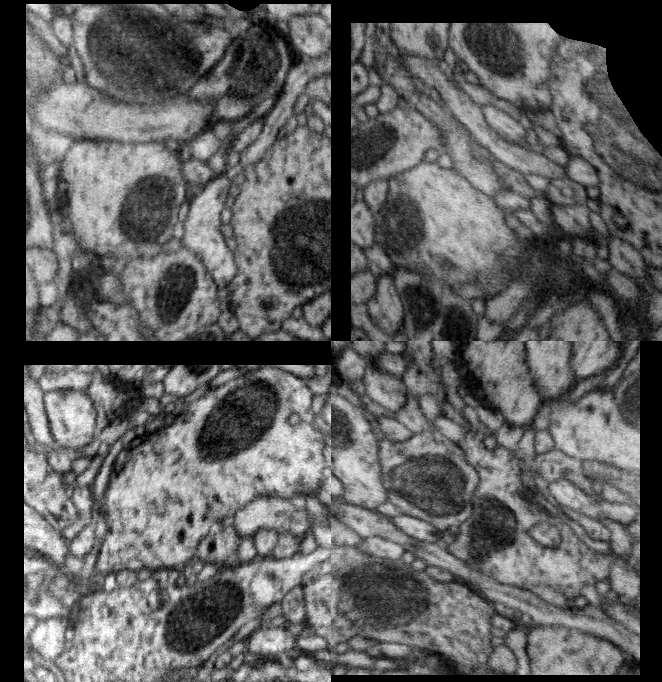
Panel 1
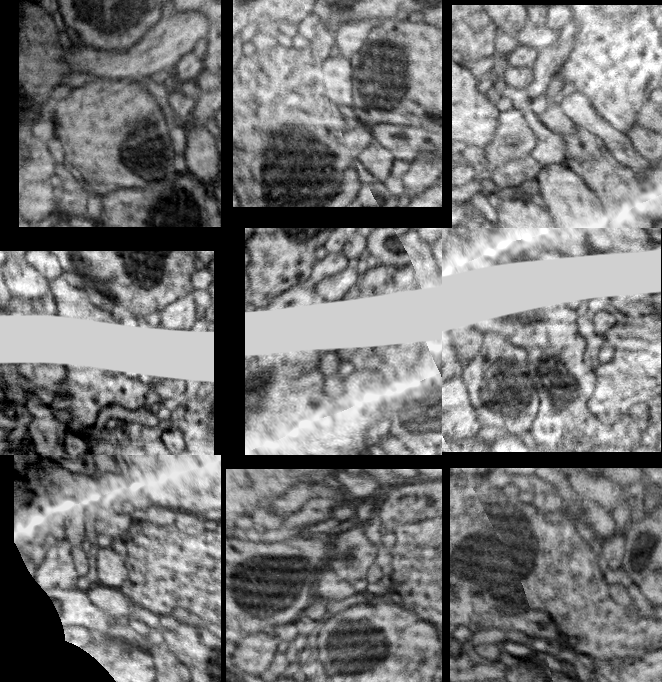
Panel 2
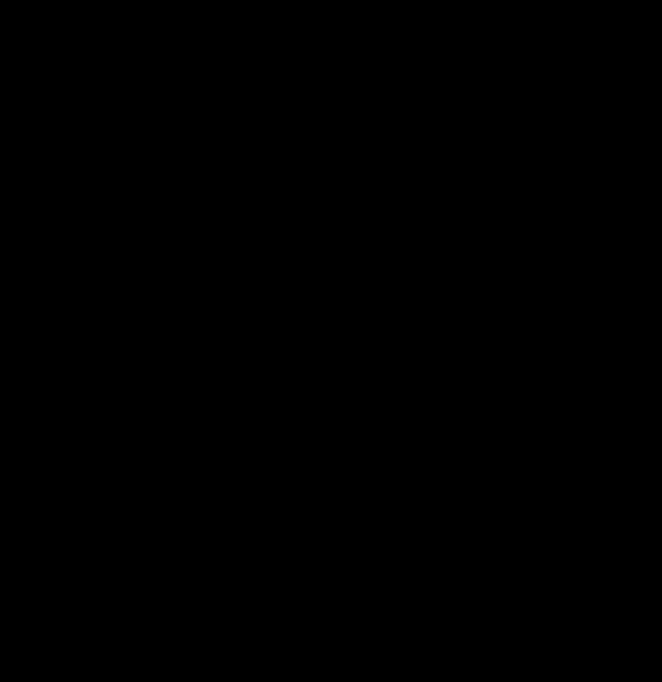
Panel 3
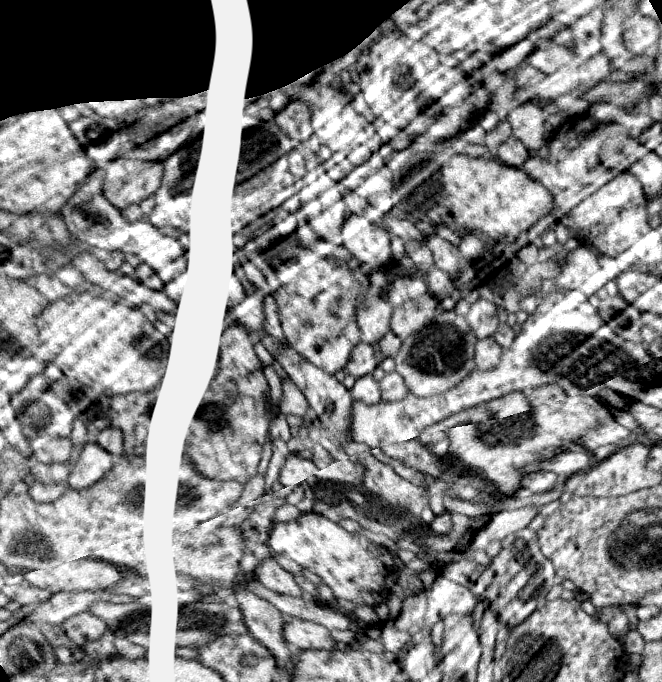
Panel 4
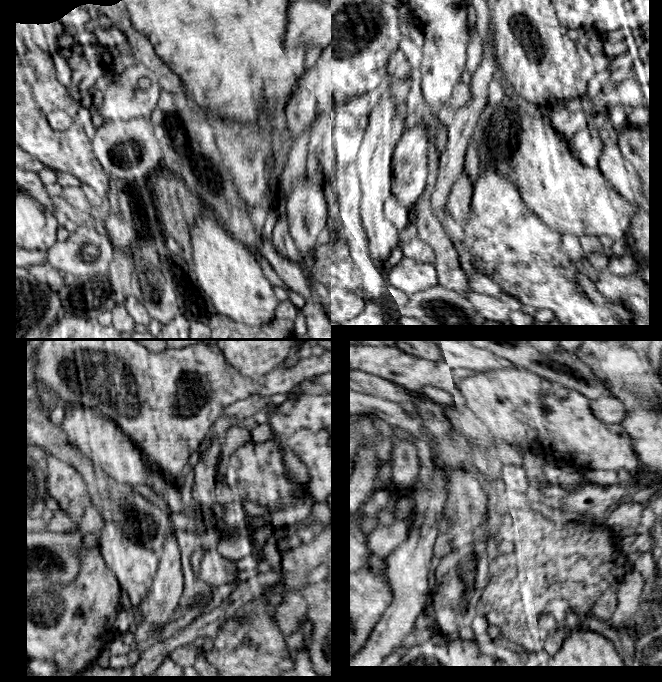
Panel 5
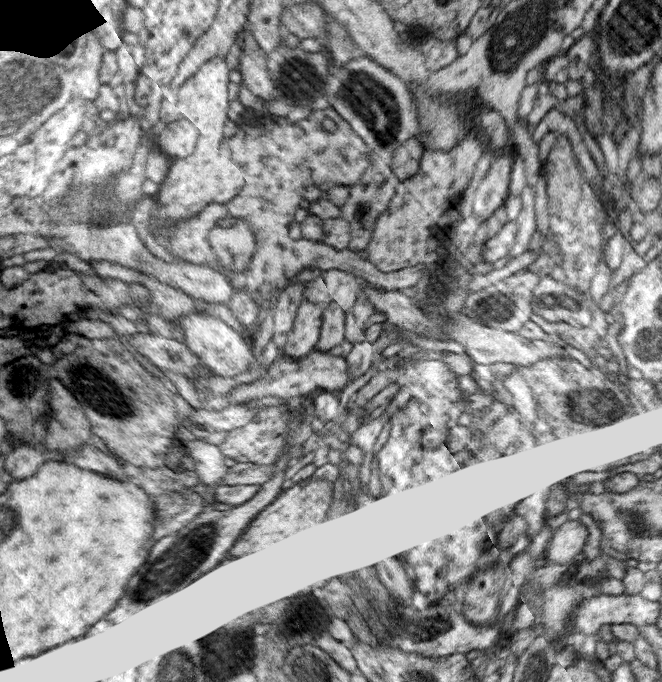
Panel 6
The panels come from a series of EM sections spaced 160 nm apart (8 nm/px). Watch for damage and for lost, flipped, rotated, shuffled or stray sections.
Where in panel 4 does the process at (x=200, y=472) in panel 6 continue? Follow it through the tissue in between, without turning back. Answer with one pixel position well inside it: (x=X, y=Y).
(x=92, y=220)

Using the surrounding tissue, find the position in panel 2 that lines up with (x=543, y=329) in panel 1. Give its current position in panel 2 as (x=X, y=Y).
(x=514, y=169)

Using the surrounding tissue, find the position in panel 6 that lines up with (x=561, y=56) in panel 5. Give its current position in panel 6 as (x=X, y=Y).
(x=105, y=169)

